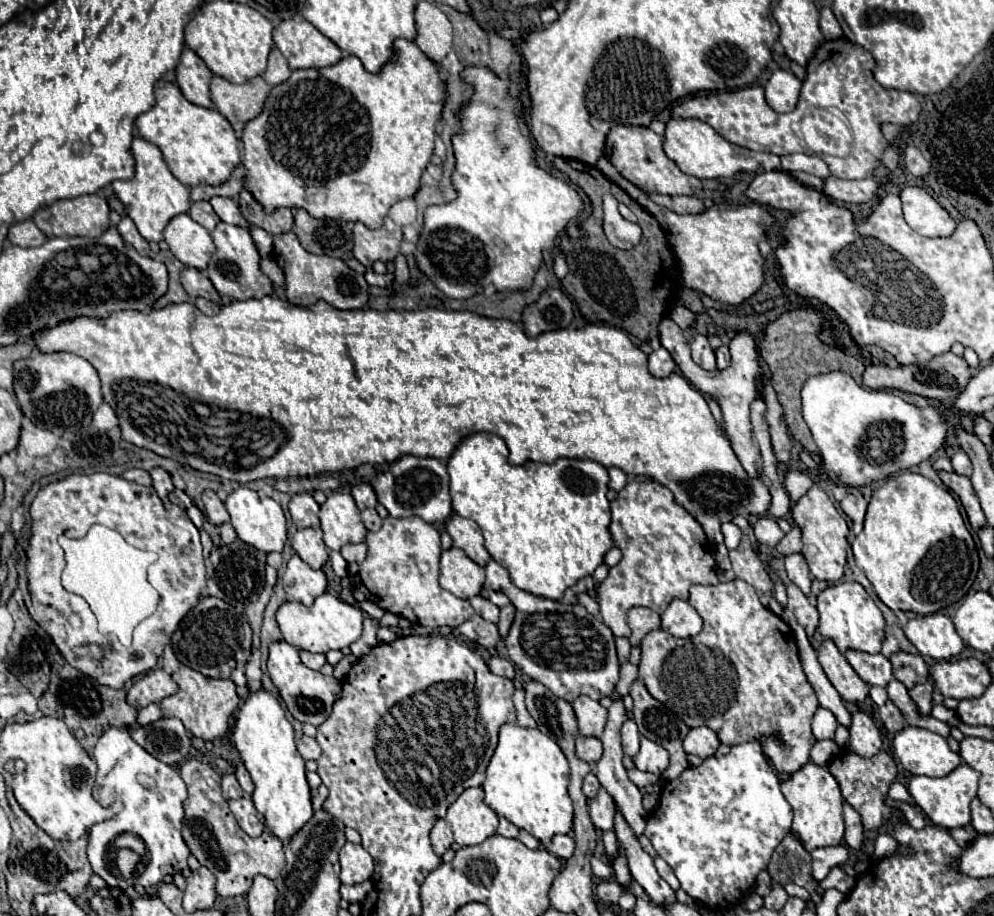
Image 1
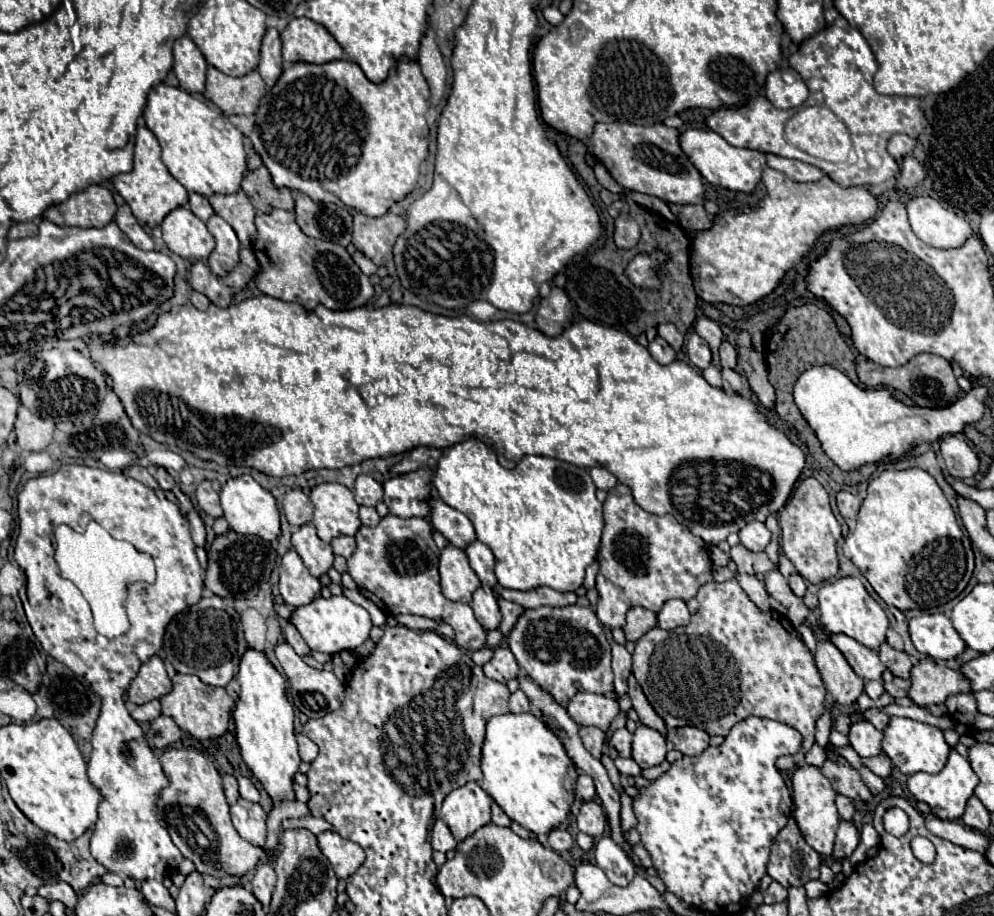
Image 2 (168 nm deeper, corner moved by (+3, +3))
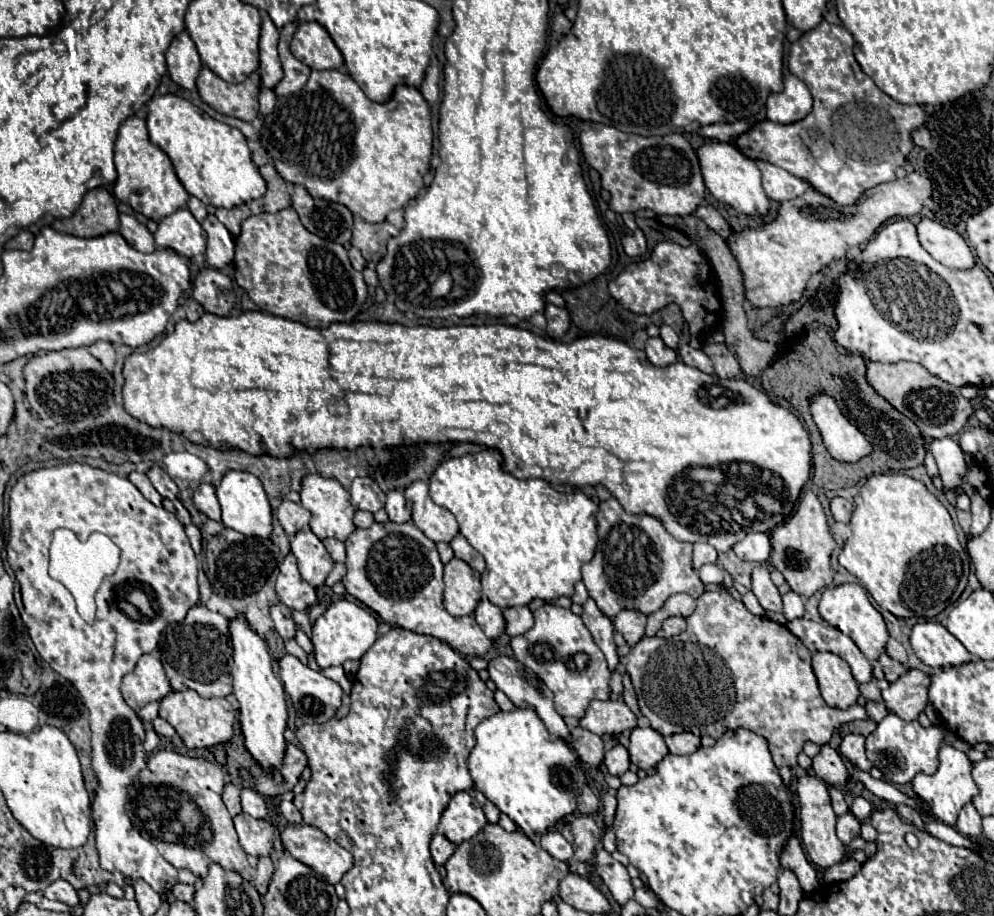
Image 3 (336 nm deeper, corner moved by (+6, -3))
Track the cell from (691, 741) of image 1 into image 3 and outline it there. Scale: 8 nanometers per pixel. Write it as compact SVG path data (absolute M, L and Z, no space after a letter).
M683 732L683 734L673 734L673 736L665 736L665 744L669 748L671 754L693 754L701 742L695 734L691 732Z

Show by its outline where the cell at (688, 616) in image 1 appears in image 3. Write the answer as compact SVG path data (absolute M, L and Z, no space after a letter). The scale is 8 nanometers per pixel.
M671 616L663 622L663 628L659 630L659 636L663 638L671 638L671 636L677 636L681 632L685 632L685 618L683 616Z

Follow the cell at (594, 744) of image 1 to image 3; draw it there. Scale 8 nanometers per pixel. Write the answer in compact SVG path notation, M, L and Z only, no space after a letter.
M577 726L571 732L571 744L573 744L573 750L577 752L581 762L585 762L593 768L601 766L601 762L603 762L603 740L601 740L601 736Z

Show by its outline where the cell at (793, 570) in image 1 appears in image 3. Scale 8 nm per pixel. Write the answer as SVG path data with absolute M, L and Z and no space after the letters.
M787 592L787 594L783 594L783 616L787 618L787 622L791 622L791 620L797 620L797 618L801 618L803 616L803 598L801 596L797 596L795 592Z

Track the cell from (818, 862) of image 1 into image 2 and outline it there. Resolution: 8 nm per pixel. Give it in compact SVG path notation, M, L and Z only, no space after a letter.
M840 822L840 828L836 832L836 842L834 842L834 852L832 852L832 858L834 860L844 860L848 858L856 846L858 846L860 838L858 838L858 830L852 822Z

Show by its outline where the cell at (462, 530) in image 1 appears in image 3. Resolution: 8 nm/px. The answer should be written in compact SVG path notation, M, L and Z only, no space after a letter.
M415 480L405 488L405 498L413 508L413 522L433 542L449 542L459 532L453 514L437 506L423 480Z

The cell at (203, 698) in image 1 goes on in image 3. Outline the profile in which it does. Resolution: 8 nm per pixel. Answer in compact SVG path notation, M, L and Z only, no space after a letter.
M171 690L161 700L159 716L177 730L177 734L183 738L187 748L209 748L209 746L227 742L233 736L235 712L233 712L233 706L225 698L201 698L193 690L187 690L187 692Z

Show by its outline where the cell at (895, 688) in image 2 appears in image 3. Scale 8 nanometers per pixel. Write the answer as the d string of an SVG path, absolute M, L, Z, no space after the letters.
M867 682L867 684L859 684L859 690L861 694L867 698L867 700L873 700L873 702L881 702L881 690L877 688L877 682Z

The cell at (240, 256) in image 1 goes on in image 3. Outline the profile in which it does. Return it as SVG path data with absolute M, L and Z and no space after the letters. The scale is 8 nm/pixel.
M213 212L207 214L201 226L207 232L207 252L205 252L207 262L217 270L225 268L233 260L233 252L235 252L233 234L217 220Z

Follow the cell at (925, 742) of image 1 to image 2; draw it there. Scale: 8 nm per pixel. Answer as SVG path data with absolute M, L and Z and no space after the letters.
M892 716L890 724L884 730L882 750L888 754L892 764L900 768L904 774L916 774L918 770L928 772L928 774L938 774L946 766L946 760L950 754L950 746L946 744L942 730L930 724L924 724L924 722L916 722L910 718L898 718L898 716Z

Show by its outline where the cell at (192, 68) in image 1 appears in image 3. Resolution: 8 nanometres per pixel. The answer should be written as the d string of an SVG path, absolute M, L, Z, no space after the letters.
M187 30L175 36L165 56L167 56L167 70L171 80L187 90L195 90L195 80L201 70L201 58Z

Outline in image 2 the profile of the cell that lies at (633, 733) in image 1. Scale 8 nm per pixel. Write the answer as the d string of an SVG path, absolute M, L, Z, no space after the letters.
M628 728L616 730L612 736L612 742L614 742L614 748L618 750L620 758L630 758L630 754L632 754L632 732Z

